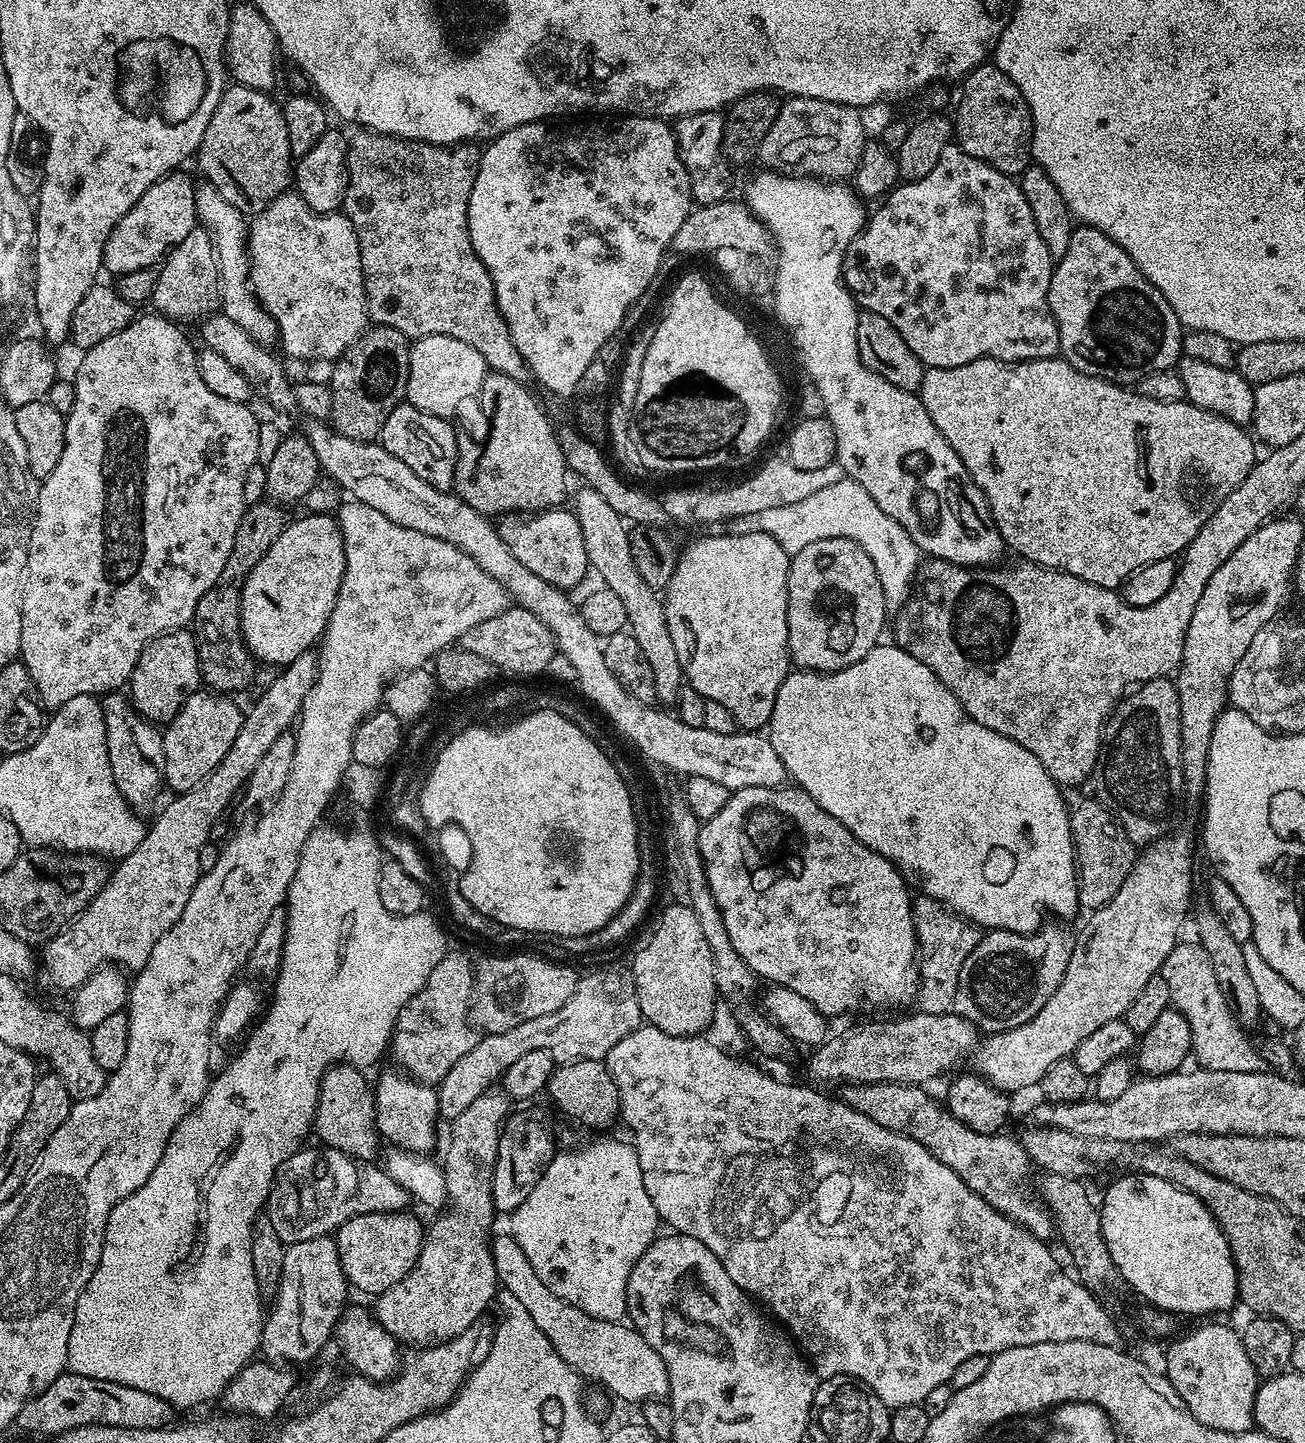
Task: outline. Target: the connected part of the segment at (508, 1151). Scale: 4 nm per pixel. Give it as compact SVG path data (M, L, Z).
M528 1108L525 1112L515 1112L507 1117L494 1162L492 1201L500 1214L511 1214L522 1206L558 1152L556 1140L548 1129L548 1116L542 1109Z

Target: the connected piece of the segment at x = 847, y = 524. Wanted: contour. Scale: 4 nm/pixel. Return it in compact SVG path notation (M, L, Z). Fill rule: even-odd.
M847 478L815 491L800 502L730 518L726 523L726 532L729 536L755 532L770 534L770 538L774 538L774 542L778 542L778 546L790 554L822 538L852 540L862 546L870 562L874 562L878 582L882 582L885 605L892 610L903 608L904 601L913 595L914 581L922 563L922 553L914 538L910 538L904 527L894 522L894 518L890 518L890 514L886 514L886 510L882 510L882 506L878 506L878 502L874 502L874 498L870 498L870 494L858 486L858 482Z

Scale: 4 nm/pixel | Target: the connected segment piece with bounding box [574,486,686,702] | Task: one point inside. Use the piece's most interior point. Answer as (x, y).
(608, 543)

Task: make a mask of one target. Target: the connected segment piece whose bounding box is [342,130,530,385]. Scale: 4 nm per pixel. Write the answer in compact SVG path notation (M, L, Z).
M356 130L353 132L356 133L351 133L348 136L348 185L346 186L342 211L358 234L369 321L381 328L398 330L403 336L409 338L422 336L458 338L458 342L466 342L466 346L474 346L474 350L478 350L478 354L482 354L482 358L488 363L491 371L506 374L517 380L518 383L527 385L528 380L530 380L528 367L522 358L522 354L518 354L518 350L510 338L510 330L506 326L500 308L496 305L494 282L490 278L486 266L482 266L482 262L470 242L470 234L468 233L470 190L474 190L474 178L478 174L481 149L472 142L453 144L448 147L443 144L424 144L421 140L401 140L399 136L384 136L380 132L371 130Z

